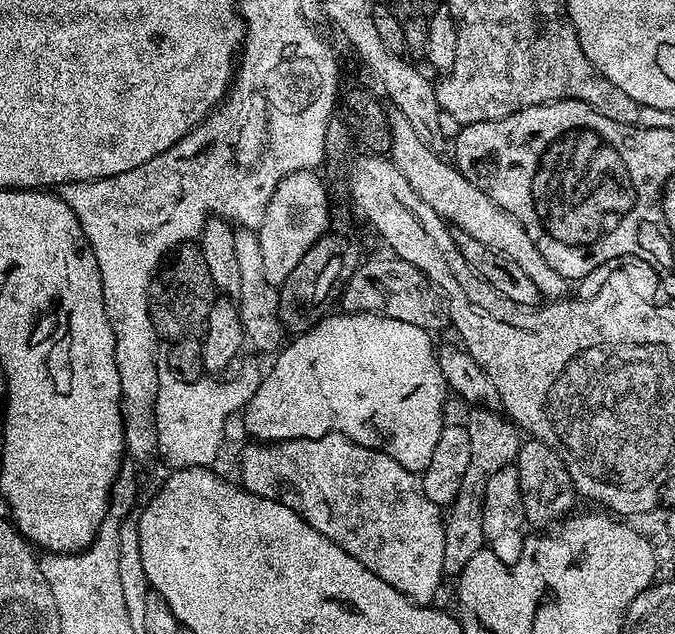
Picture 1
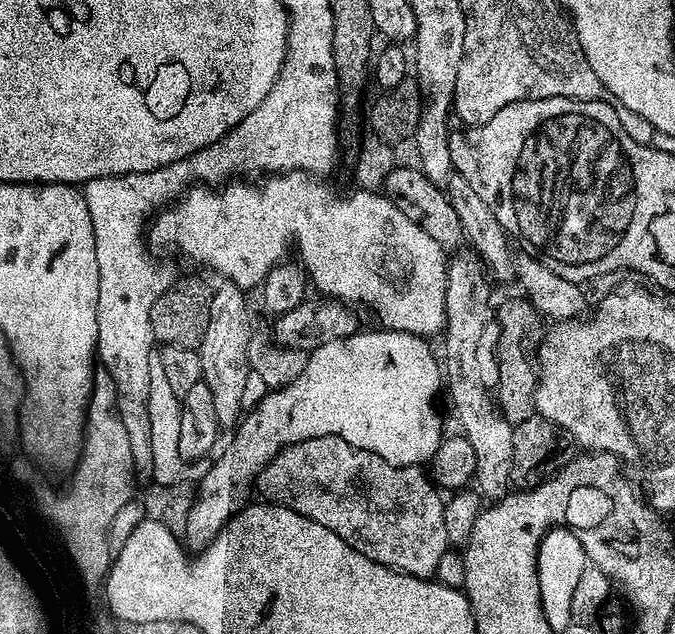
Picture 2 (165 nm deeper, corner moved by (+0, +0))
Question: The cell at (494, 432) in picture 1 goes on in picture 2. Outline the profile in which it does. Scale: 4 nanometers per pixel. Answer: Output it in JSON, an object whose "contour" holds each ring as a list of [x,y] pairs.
{"contour":[[[517,294],[513,300],[499,301],[496,317],[500,323],[500,337],[496,347],[498,358],[498,386],[494,399],[500,406],[500,413],[512,425],[526,422],[536,412],[536,382],[538,379],[538,364],[528,353],[528,343],[539,341],[542,336],[542,317],[540,312],[523,295]]]}

